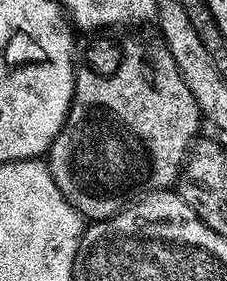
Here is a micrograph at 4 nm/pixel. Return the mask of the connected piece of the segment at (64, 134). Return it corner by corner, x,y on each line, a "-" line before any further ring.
99,38
75,58
75,91
45,161
57,188
80,216
87,220
111,218
136,196
178,183
179,172
196,141
199,122
197,100
181,80
181,72
177,72
166,46
150,46
135,38

